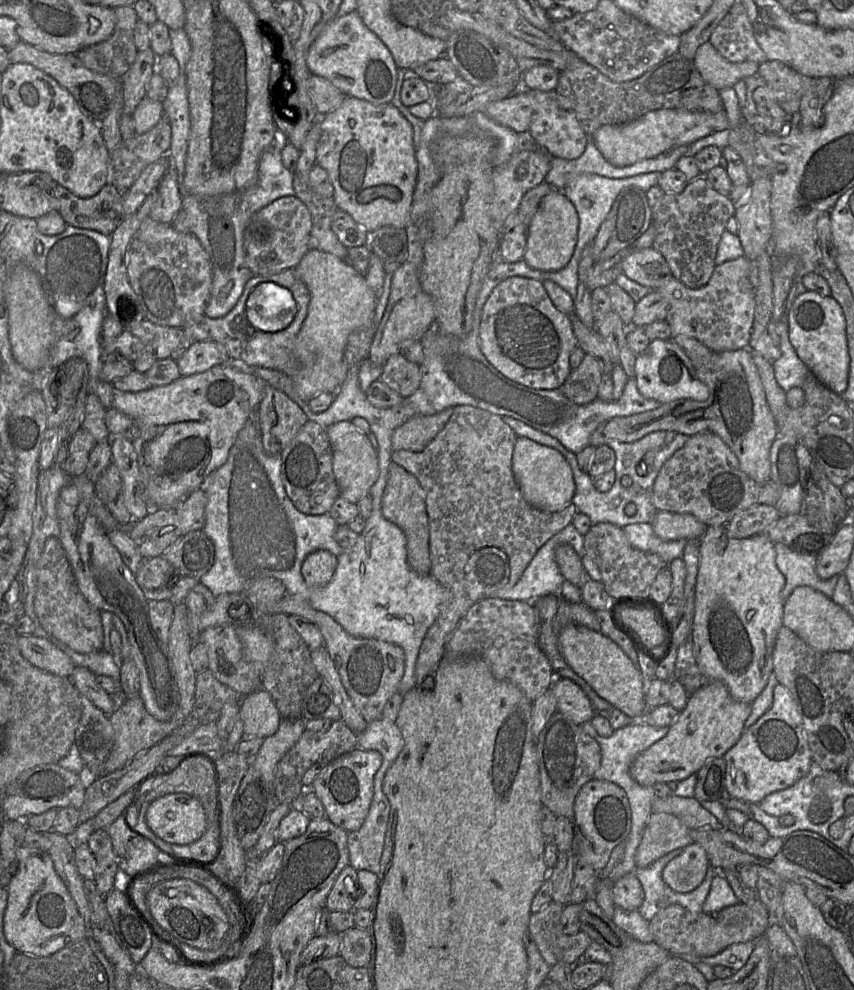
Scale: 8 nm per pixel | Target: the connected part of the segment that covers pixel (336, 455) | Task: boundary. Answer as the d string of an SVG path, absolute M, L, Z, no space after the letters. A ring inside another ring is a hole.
M351 421L332 424L326 431L332 448L332 467L339 488L339 497L357 504L369 493L378 478L377 451L368 436L359 431Z

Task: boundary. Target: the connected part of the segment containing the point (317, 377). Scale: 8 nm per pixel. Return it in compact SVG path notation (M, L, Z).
M309 250L295 269L310 293L308 314L297 340L301 347L314 353L315 363L311 369L303 369L292 377L292 381L296 396L309 401L322 392L335 394L344 383L349 370L344 359L348 336L375 322L377 297L363 274L328 252Z

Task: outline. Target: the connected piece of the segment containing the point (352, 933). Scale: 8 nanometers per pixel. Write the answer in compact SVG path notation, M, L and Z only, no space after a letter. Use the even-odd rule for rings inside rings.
M353 927L341 934L339 955L352 967L368 967L371 961L372 939L368 929Z

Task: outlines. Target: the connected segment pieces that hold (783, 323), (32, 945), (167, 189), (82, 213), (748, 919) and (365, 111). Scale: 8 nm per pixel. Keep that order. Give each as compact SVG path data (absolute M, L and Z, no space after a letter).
M782 318L776 321L775 328L780 336L780 349L782 353L780 358L772 364L777 383L787 392L794 387L802 387L806 378L812 373L798 357L789 340L787 319Z
M21 846L17 850L18 870L7 886L8 899L4 913L3 928L7 942L19 953L46 957L86 937L86 927L76 904L54 869L47 852Z
M169 168L157 188L157 198L149 216L158 222L172 224L182 209L182 201L178 172L175 168Z
M107 183L95 196L81 198L62 185L55 188L58 211L67 223L111 235L124 218L123 193Z
M760 899L743 905L745 907L741 908L742 920L731 924L720 923L712 914L691 913L679 904L669 905L661 909L649 922L649 930L653 935L652 942L673 956L689 954L709 957L716 955L729 945L756 940L764 934L770 924L770 915L768 916L768 910Z
M347 96L336 109L320 117L319 126L316 164L324 168L329 175L334 187L333 199L338 209L347 212L368 233L382 226L406 229L418 174L416 146L410 122L392 103L375 105Z

